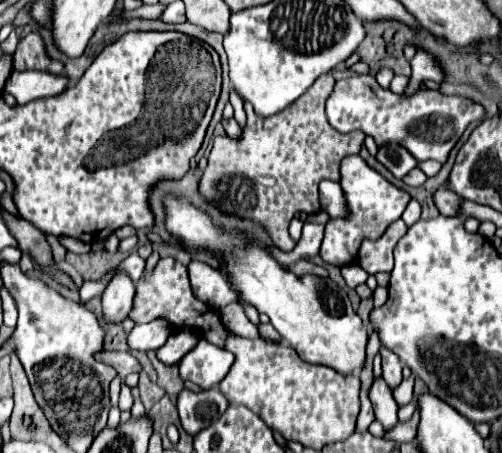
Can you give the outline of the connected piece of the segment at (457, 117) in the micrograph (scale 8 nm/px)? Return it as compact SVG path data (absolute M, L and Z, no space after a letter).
M371 74L337 80L335 90L327 100L327 118L333 128L343 134L361 130L367 136L373 136L379 148L397 142L409 150L417 162L437 160L443 164L467 124L481 116L483 108L463 96L445 96L429 88L417 88L411 96L395 94L389 88L381 88Z

